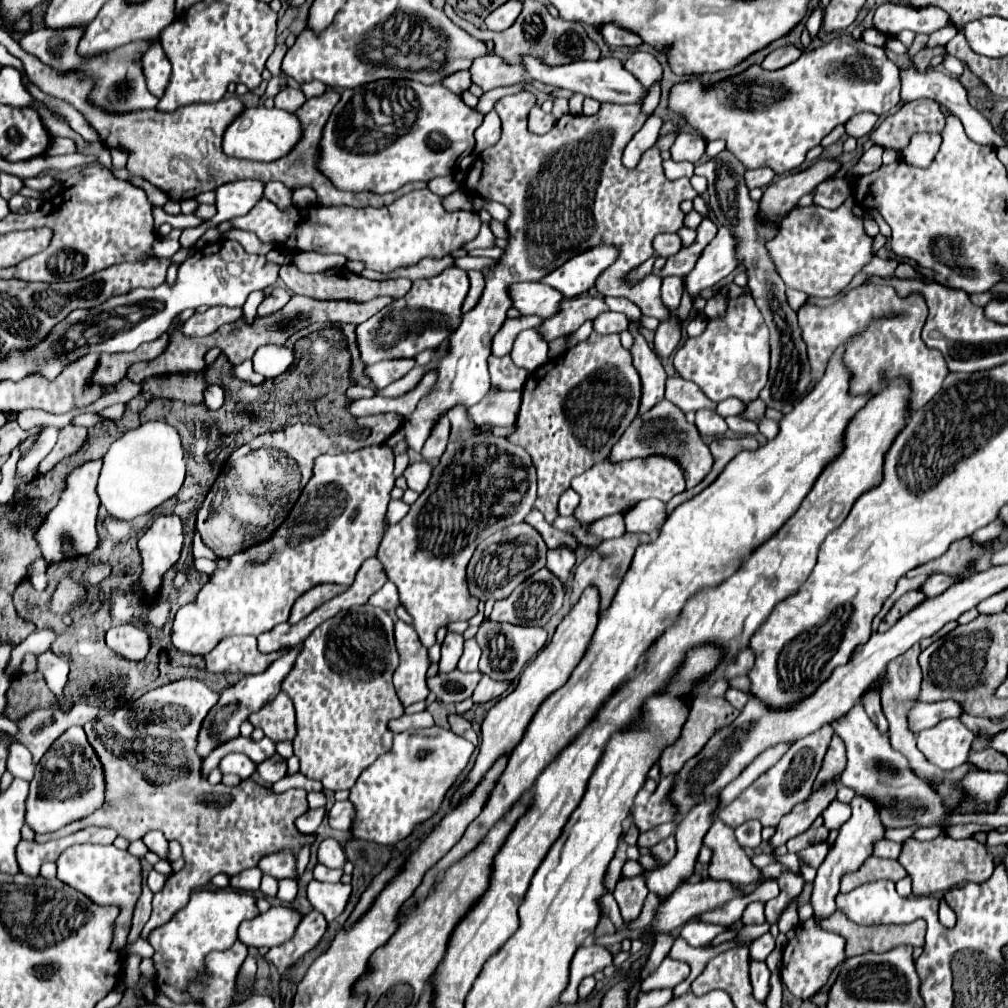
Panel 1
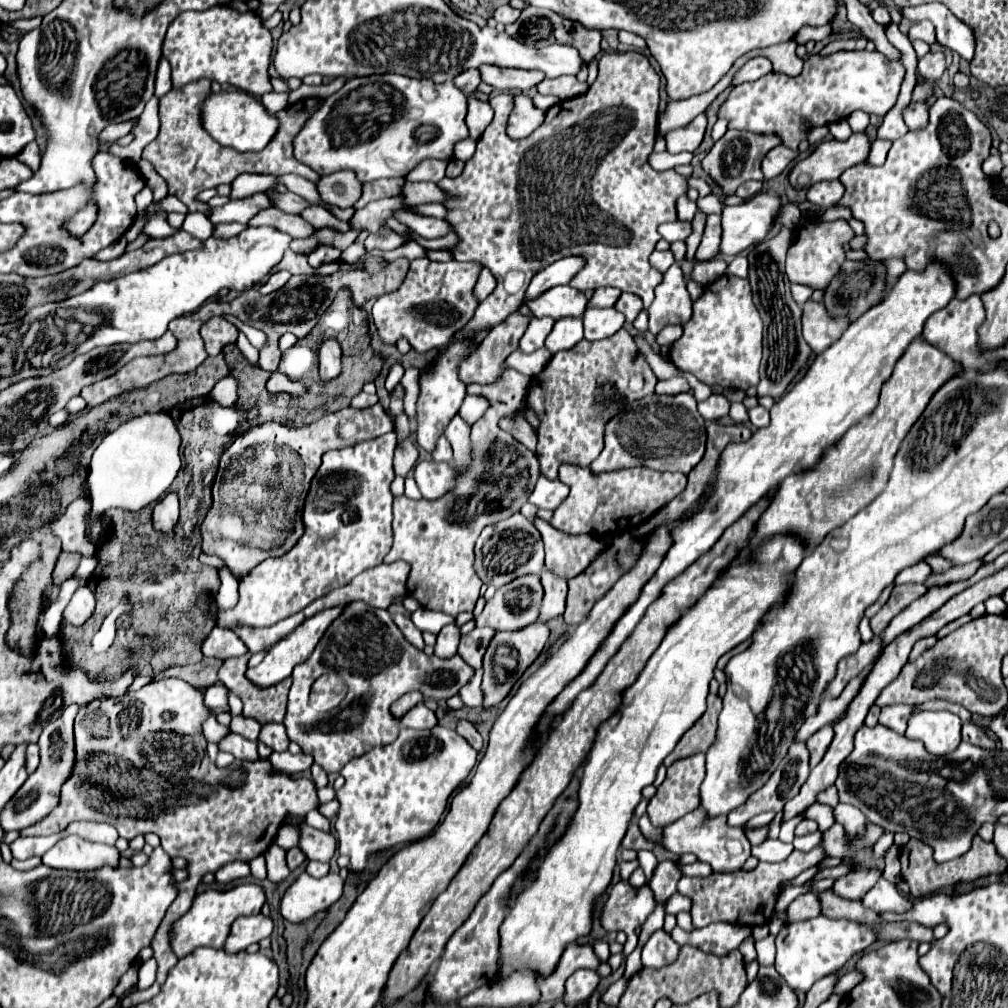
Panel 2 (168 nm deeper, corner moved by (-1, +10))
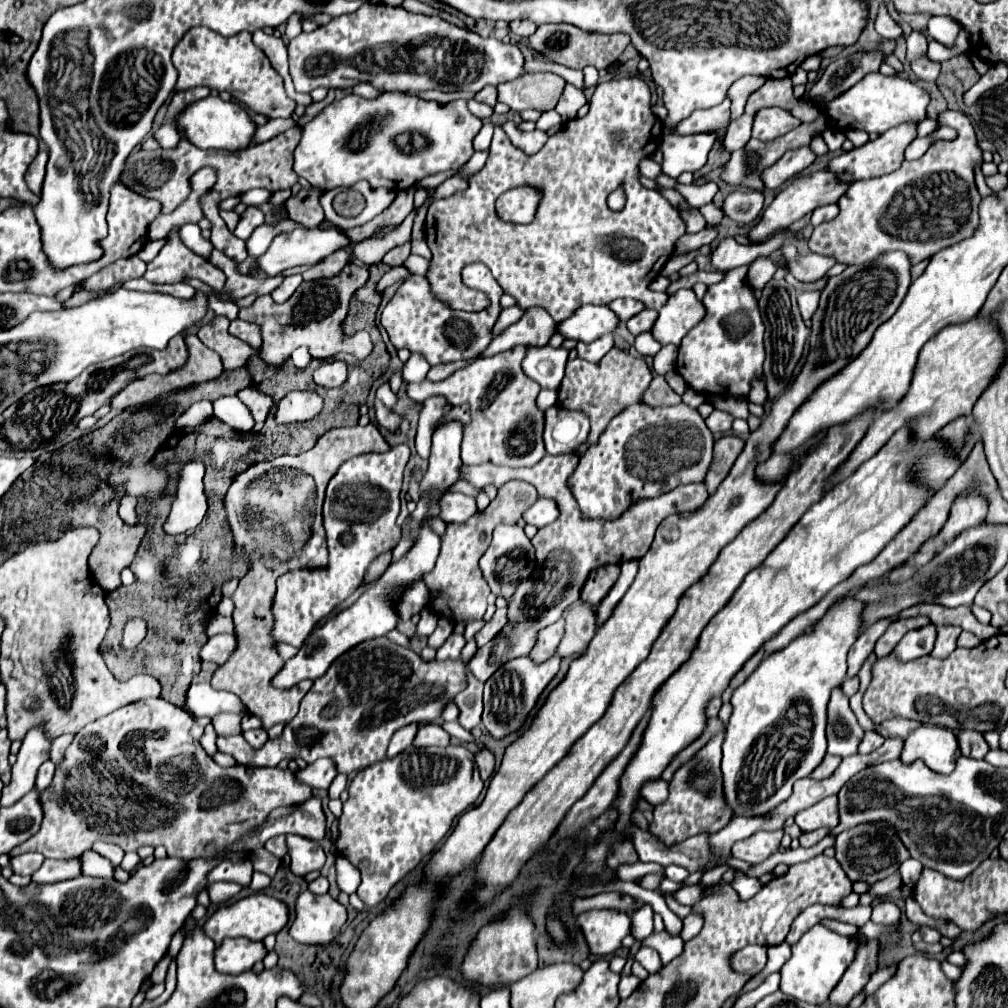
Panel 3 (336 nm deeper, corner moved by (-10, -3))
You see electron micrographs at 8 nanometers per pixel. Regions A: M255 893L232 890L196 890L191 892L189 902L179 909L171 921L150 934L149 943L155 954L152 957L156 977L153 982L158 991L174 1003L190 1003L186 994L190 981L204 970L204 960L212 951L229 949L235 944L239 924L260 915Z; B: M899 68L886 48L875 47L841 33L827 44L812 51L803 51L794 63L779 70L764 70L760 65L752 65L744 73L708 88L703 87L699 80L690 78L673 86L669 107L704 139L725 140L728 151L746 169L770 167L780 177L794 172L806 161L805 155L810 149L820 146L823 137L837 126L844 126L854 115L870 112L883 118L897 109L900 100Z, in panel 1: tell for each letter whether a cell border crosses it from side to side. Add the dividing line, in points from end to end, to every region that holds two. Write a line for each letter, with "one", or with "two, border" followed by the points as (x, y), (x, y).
A: one
B: one

